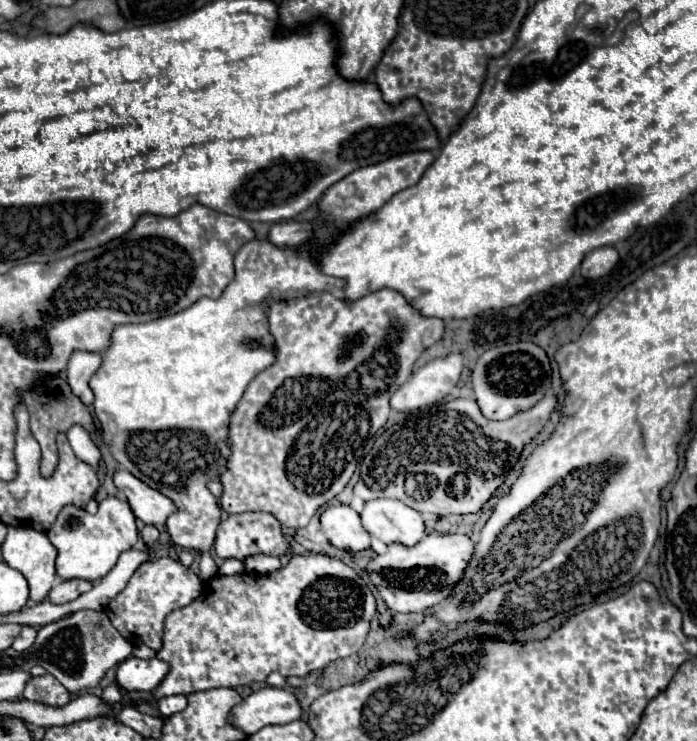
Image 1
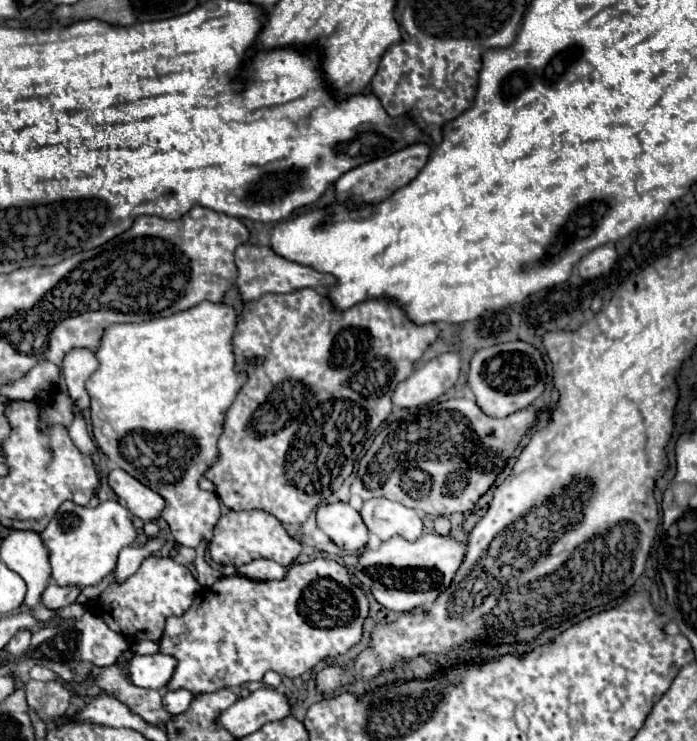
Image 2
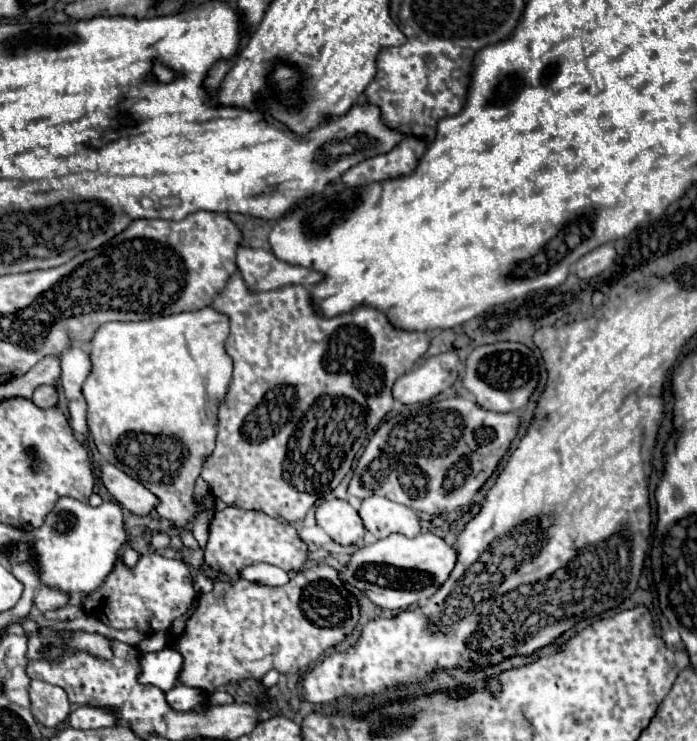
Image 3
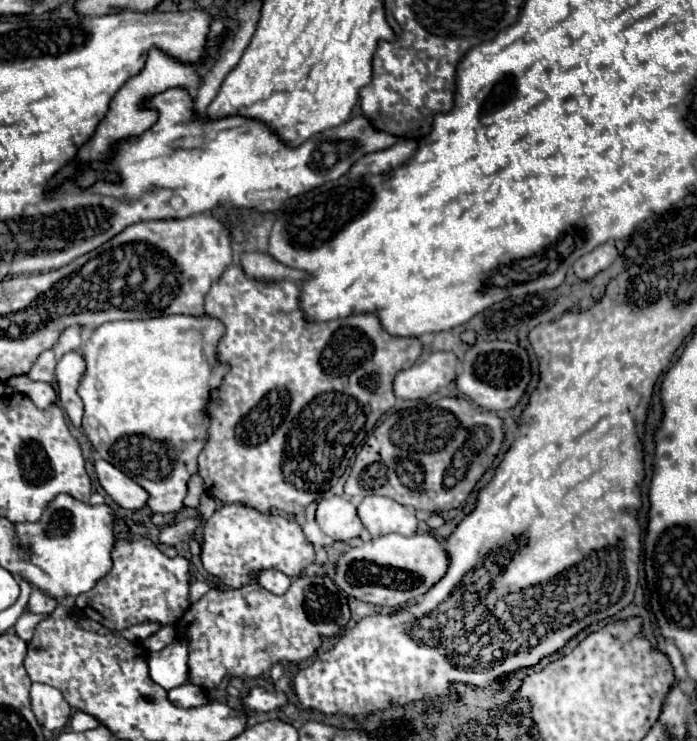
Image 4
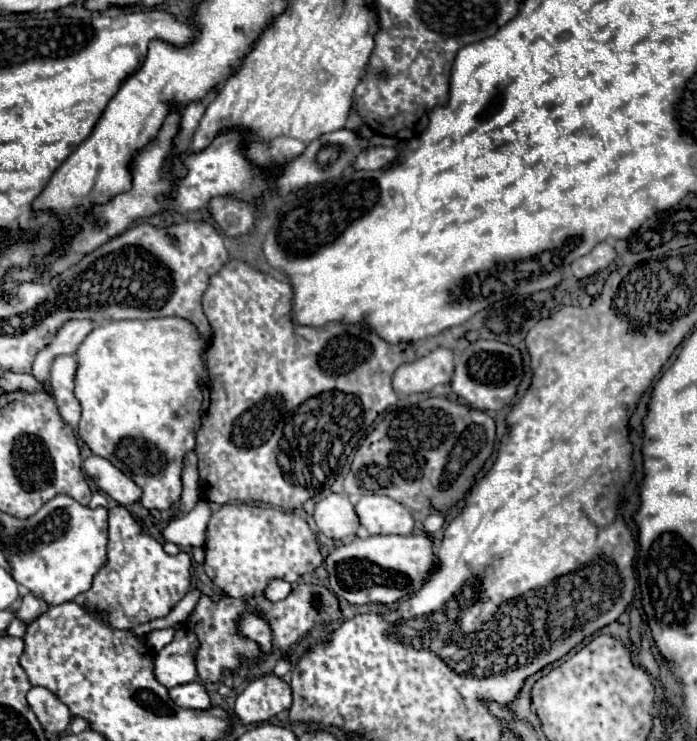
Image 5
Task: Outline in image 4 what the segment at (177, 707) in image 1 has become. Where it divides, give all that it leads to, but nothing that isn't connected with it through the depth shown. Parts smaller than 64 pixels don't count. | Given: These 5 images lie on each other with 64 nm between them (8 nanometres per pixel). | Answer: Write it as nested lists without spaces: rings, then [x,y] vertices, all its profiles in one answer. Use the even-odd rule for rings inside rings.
[[[190,682],[172,688],[168,692],[168,698],[178,708],[196,708],[196,706],[204,706],[208,702],[206,690],[200,688],[200,686],[194,686]]]

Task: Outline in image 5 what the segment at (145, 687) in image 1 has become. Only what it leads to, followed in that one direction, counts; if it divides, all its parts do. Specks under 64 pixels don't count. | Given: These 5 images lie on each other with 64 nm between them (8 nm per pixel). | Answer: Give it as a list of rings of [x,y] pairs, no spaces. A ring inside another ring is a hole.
[[[186,628],[178,630],[174,640],[168,646],[164,646],[154,658],[156,680],[166,688],[194,682],[196,680],[196,666],[194,666],[196,648],[198,648],[196,636],[192,636],[192,632],[188,632]]]

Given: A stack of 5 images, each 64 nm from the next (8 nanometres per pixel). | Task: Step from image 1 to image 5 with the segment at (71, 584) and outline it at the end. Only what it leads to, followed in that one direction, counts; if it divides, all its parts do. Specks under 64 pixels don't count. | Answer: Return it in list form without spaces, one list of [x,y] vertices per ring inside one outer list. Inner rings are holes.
[[[26,592],[26,594],[22,596],[22,600],[20,600],[20,606],[18,606],[18,610],[16,610],[16,616],[22,618],[24,622],[32,622],[32,620],[36,620],[40,614],[44,614],[48,608],[50,608],[48,602],[36,598],[32,592]]]

